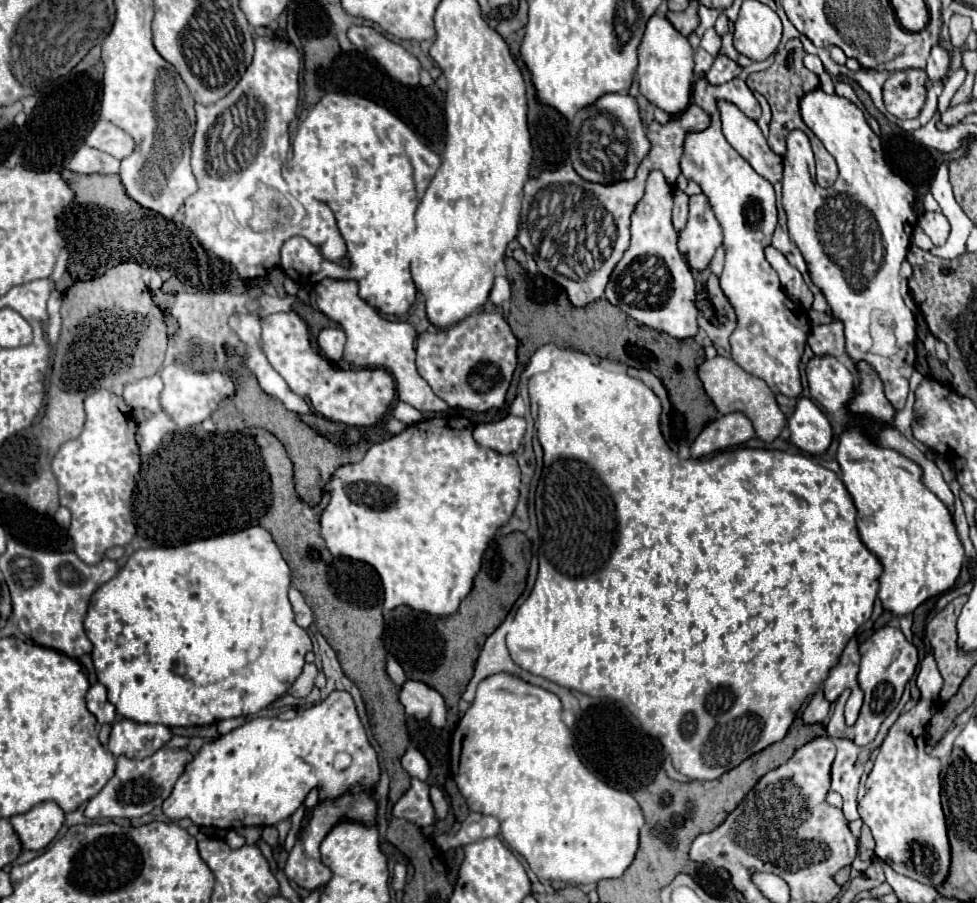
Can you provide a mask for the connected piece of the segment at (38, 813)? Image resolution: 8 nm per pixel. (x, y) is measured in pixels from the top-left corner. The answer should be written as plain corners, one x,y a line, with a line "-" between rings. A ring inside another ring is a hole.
40,802
32,810
12,816
12,828
16,830
22,848
40,850
48,846
64,824
64,810
56,802

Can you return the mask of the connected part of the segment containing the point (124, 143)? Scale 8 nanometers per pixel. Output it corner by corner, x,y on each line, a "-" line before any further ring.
106,120
96,122
94,130
86,138
86,144
100,152
112,154
118,160
128,158
128,154
132,154
132,150
136,148
136,142
132,142
130,134
126,134
118,126
112,126
112,122

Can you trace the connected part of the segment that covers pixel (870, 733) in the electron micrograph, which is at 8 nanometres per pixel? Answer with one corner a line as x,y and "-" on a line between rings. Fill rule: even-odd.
884,626
884,628
876,630
866,642
860,644
860,654
862,654
862,662
860,662
858,682
864,690
864,706
860,710
858,722
852,728
848,728
844,724
844,704
850,696
850,690
844,690
832,706
832,714
830,714
830,720
828,720
828,726
826,726
826,734
832,736
832,738
848,738
848,740
864,746
864,744
868,744
876,738
882,720
894,710
894,706
898,704
898,700
904,692
904,686
914,676
916,666
918,666
918,650
912,642
908,642
904,638
904,634
898,628

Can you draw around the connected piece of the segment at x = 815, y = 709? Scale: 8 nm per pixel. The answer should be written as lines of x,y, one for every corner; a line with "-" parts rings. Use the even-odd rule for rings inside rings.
818,690
818,692
810,698
810,702
808,702
802,718
804,718
806,724
824,722
824,720
828,718
828,712
830,712
830,702
824,698
824,692

